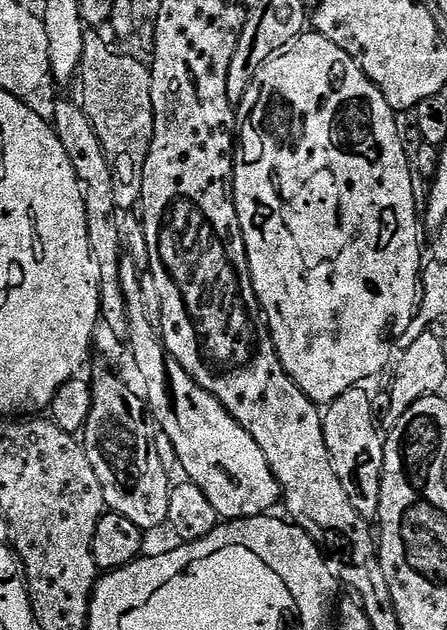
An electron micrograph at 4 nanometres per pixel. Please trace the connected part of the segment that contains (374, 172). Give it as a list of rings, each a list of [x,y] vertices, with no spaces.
[[[315,30],[305,31],[295,44],[273,56],[266,66],[262,66],[246,94],[238,101],[238,147],[234,152],[230,189],[240,223],[238,236],[242,241],[242,248],[244,244],[245,254],[248,255],[246,271],[250,277],[250,288],[254,296],[256,292],[265,314],[268,315],[268,328],[272,331],[271,347],[288,371],[288,377],[317,406],[328,406],[340,395],[363,385],[366,382],[363,380],[378,375],[392,356],[392,343],[399,336],[409,335],[408,327],[416,316],[416,292],[418,296],[422,288],[422,216],[418,208],[416,212],[417,181],[410,163],[410,152],[404,149],[404,140],[400,137],[396,119],[397,113],[386,102],[382,90],[360,69],[356,59]]]

